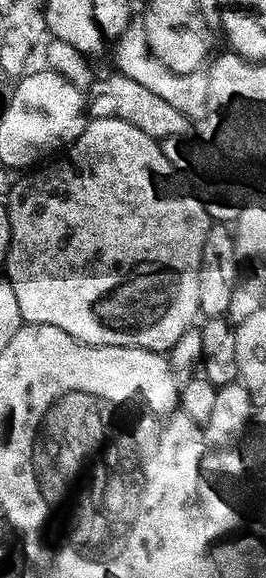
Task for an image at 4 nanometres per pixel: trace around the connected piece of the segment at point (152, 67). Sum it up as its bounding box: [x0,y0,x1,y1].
[115,17,208,121]

